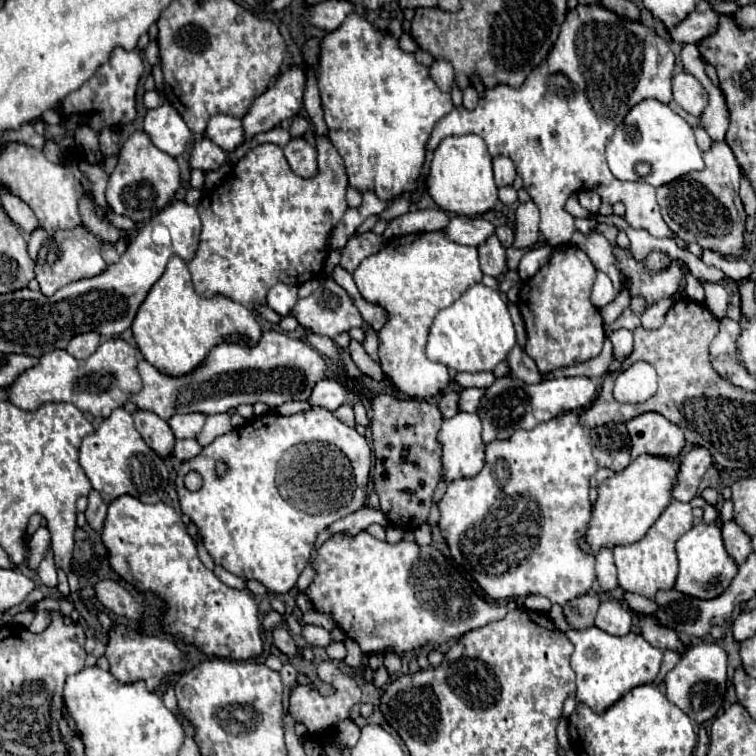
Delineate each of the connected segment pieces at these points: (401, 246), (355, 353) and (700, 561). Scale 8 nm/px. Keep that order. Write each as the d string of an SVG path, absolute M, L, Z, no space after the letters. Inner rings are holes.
M444 232L408 236L400 242L388 242L378 254L362 260L352 276L360 294L368 302L382 306L388 314L386 324L378 332L378 358L392 384L402 394L422 400L444 390L450 384L448 368L426 358L426 334L430 322L442 308L458 300L468 286L482 282L478 250L448 240Z
M352 340L350 346L348 346L348 352L350 352L350 356L352 356L356 368L358 368L364 376L368 376L368 378L372 378L372 380L376 380L376 382L382 382L384 374L382 374L382 370L378 368L380 364L378 364L376 360L372 360L372 358L366 354L366 350L362 348L360 342Z
M706 522L696 524L676 542L676 554L678 554L678 578L674 588L698 600L712 600L724 594L732 584L734 576L738 574L738 564L728 556L722 540L722 530L718 524Z

